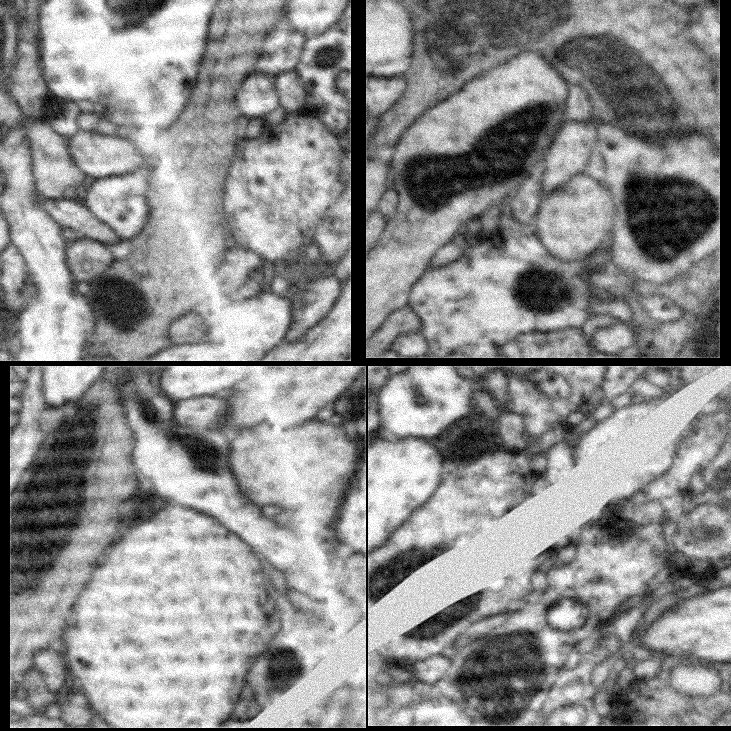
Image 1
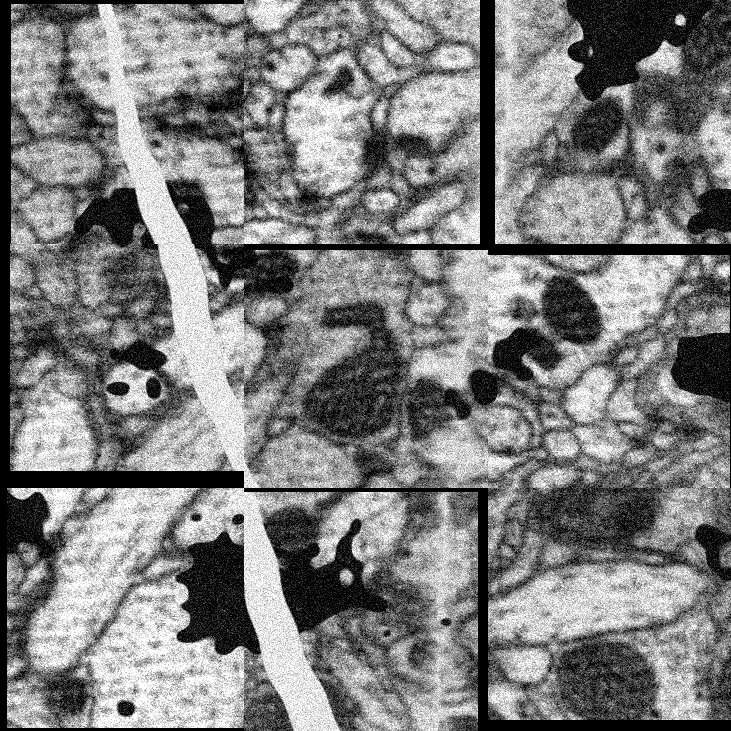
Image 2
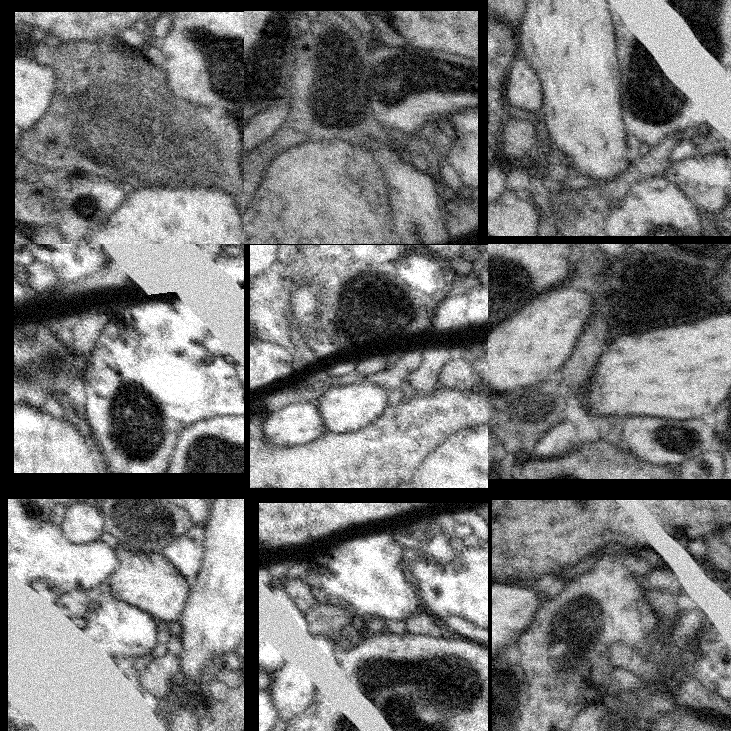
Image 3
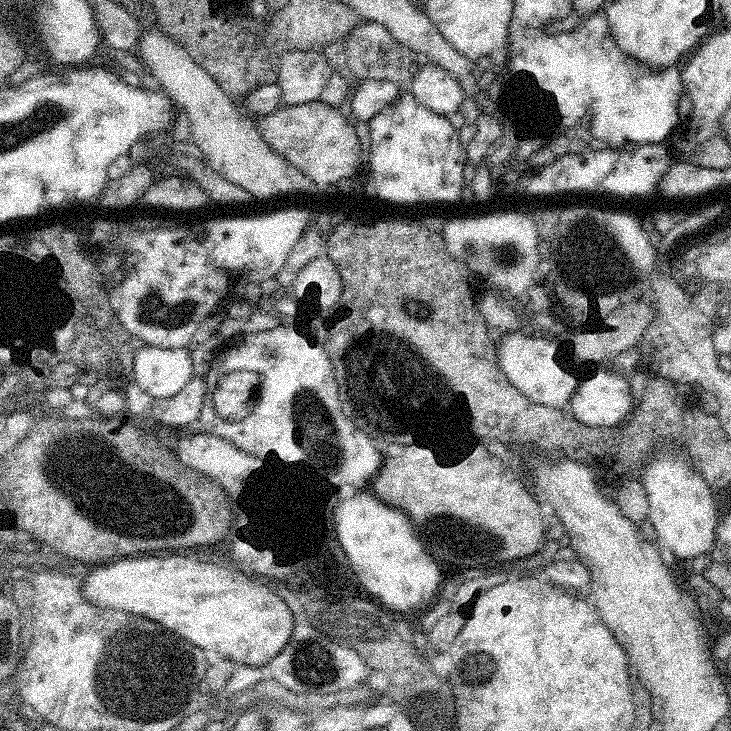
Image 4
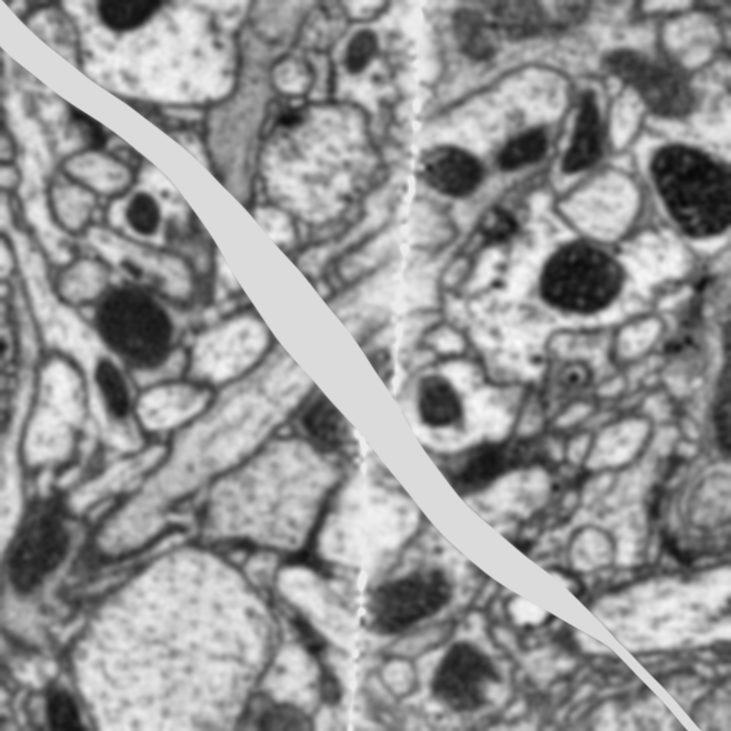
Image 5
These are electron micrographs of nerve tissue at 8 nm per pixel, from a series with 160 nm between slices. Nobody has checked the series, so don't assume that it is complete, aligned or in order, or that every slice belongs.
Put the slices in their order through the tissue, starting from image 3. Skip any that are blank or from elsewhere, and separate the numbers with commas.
3, 4, 2, 5, 1

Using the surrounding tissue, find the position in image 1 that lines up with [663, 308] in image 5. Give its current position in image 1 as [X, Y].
[625, 324]

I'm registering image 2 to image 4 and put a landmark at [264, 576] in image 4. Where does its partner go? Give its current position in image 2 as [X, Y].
[466, 591]

